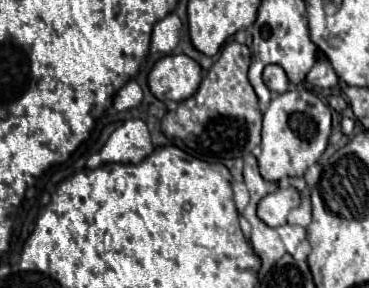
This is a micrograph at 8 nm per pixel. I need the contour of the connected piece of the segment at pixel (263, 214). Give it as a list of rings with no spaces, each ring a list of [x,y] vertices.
[[[278,187],[274,193],[268,193],[266,197],[260,199],[258,203],[258,217],[262,223],[266,223],[268,227],[280,227],[286,223],[286,217],[290,213],[290,209],[300,205],[300,193],[294,187]]]

